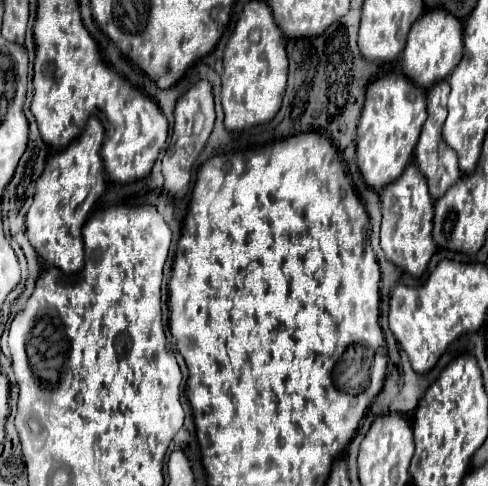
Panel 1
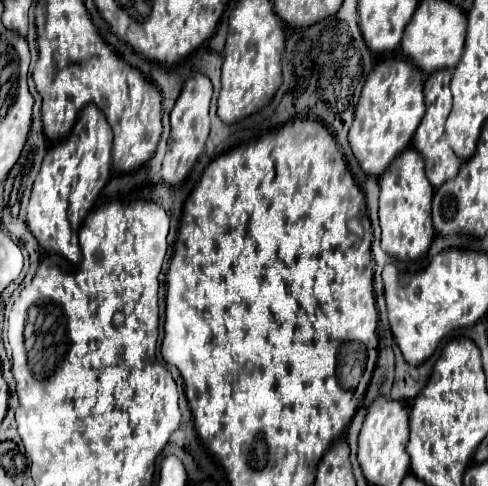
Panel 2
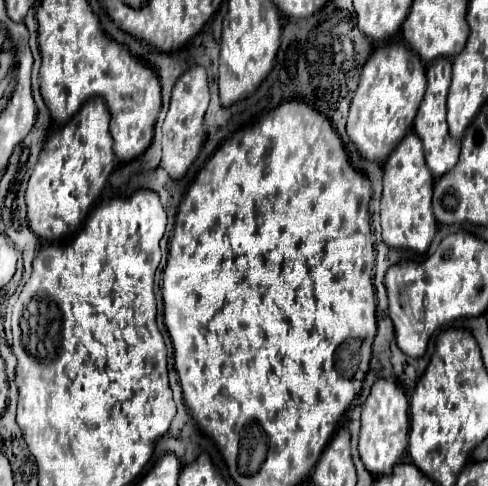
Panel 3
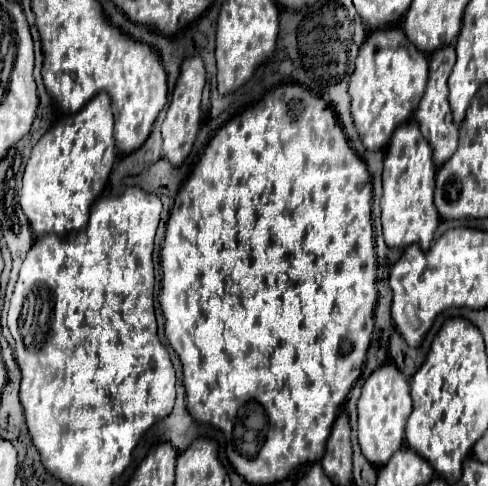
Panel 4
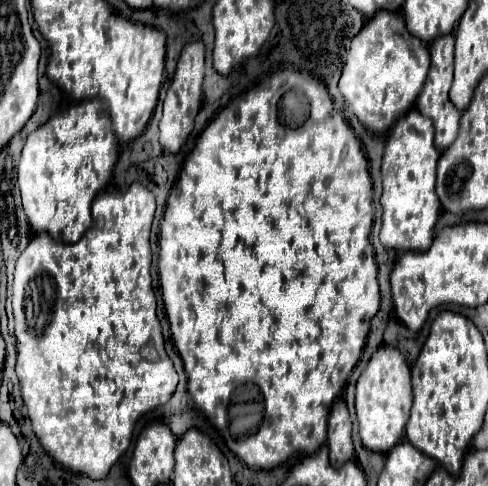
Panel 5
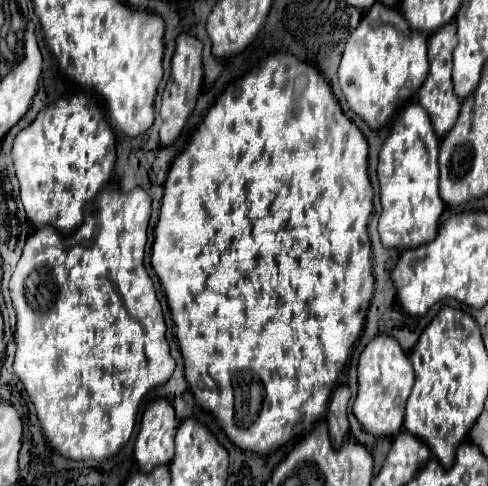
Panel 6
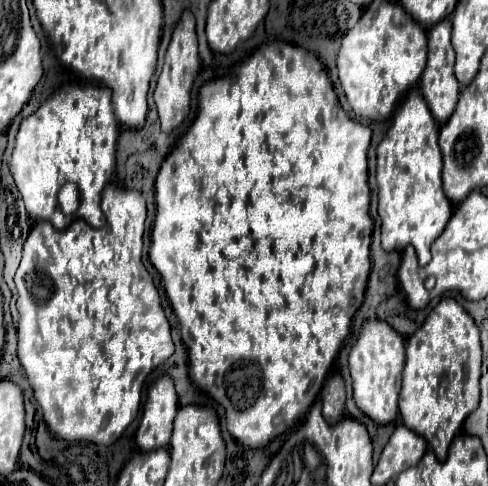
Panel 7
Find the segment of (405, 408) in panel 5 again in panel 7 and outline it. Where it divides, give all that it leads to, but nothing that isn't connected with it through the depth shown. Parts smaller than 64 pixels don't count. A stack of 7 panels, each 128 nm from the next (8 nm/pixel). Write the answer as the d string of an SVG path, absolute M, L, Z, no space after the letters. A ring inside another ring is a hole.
M368 320L358 342L350 350L350 374L354 380L356 406L378 426L386 426L398 416L398 394L402 388L402 368L406 352L404 338L382 320Z

